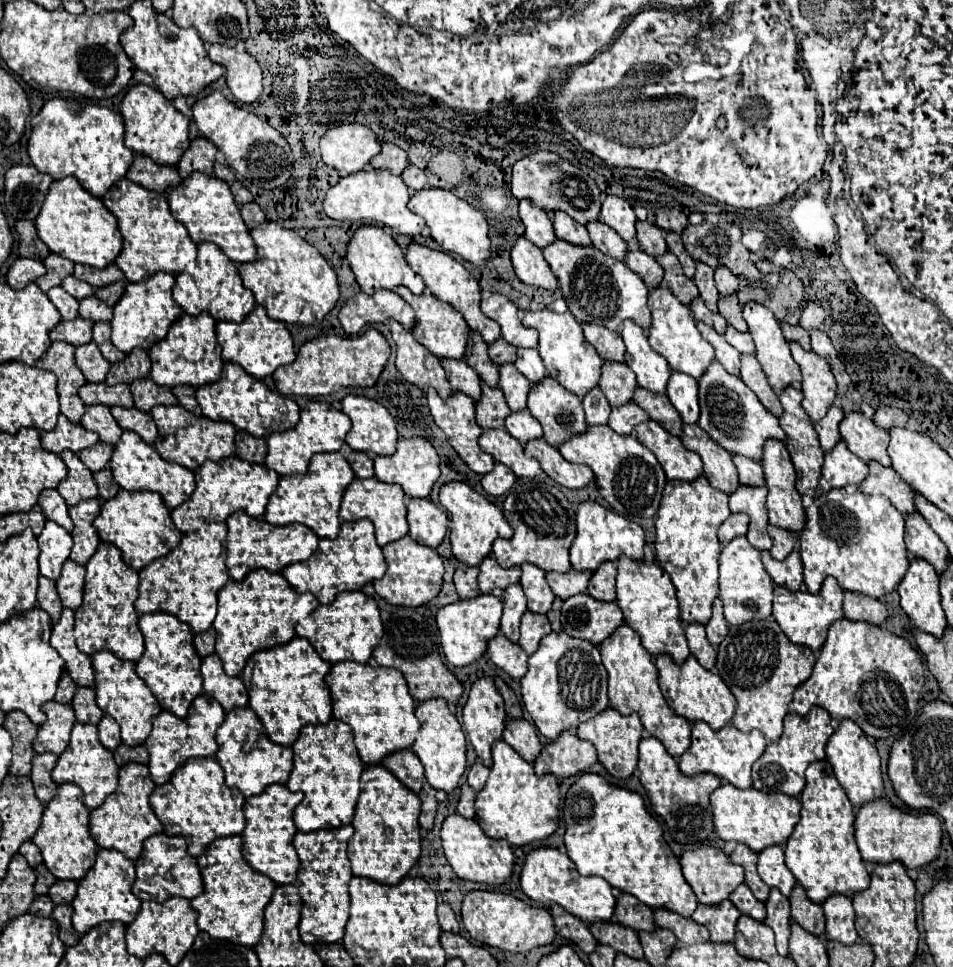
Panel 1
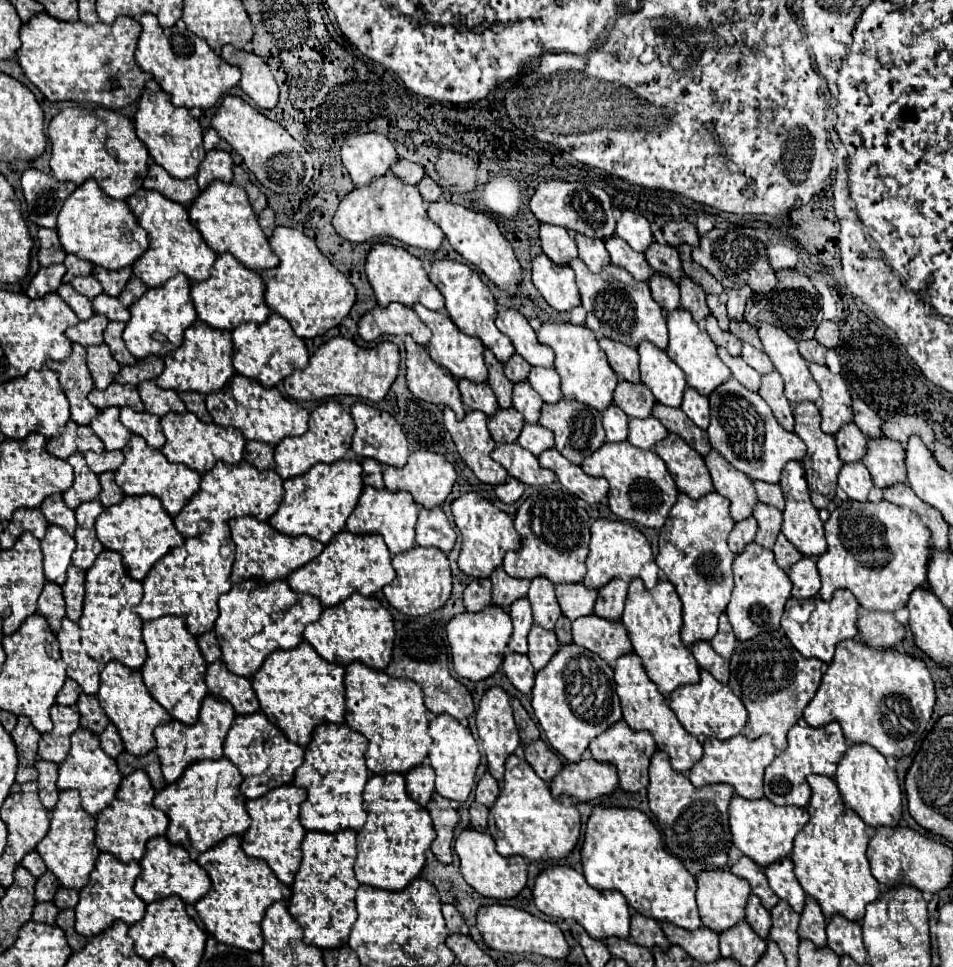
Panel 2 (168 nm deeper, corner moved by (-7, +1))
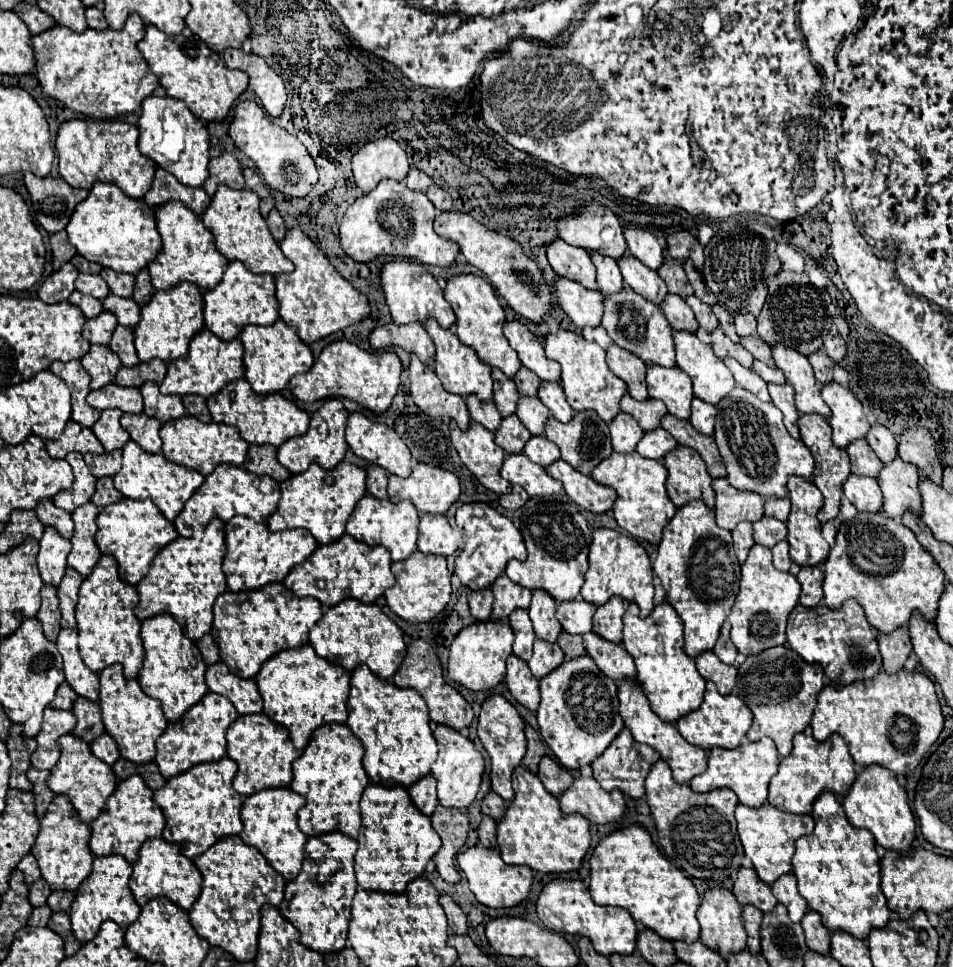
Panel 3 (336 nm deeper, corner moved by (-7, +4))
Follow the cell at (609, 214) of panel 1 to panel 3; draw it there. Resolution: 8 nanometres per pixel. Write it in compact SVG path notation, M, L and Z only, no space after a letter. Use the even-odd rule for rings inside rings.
M627 227L625 239L629 245L629 253L633 257L637 257L643 265L647 265L653 271L657 271L663 265L663 261L665 261L663 249L659 247L657 239L649 231L645 231L641 227Z

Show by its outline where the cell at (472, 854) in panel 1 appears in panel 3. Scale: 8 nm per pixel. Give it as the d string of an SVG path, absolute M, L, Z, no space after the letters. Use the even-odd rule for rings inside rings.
M471 847L467 851L463 851L459 857L459 869L467 875L469 881L469 889L475 893L477 901L485 907L493 907L493 909L501 909L501 907L515 907L521 901L527 899L529 891L531 891L531 883L533 883L533 871L529 867L509 867L497 849L489 851L485 847Z

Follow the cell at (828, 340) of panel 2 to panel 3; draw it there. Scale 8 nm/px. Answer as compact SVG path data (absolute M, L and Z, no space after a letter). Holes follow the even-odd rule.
M831 331L831 333L823 339L823 343L825 343L825 353L827 353L835 363L841 363L843 357L845 357L845 353L847 353L847 345L845 345L843 337L841 337L837 331Z

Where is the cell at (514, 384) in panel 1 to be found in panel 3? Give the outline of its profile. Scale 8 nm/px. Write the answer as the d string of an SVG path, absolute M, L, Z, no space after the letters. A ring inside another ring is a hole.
M521 397L517 407L517 417L531 431L531 435L543 435L545 423L549 419L549 409L537 397L533 399Z

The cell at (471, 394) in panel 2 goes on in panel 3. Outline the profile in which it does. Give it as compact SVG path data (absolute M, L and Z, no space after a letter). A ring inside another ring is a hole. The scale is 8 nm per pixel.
M469 395L467 407L469 407L469 415L471 415L471 419L473 419L475 423L483 425L483 427L489 429L491 433L495 433L495 431L499 429L499 425L501 425L501 415L499 415L499 411L497 411L497 407L495 407L493 401L481 403L479 399L473 399L473 395Z

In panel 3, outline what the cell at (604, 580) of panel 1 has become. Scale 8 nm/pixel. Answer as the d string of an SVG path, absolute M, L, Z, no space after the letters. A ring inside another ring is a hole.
M609 599L609 603L605 603L605 607L599 607L593 615L593 633L597 633L603 639L609 639L611 643L621 645L623 613L625 603L621 603L619 599Z

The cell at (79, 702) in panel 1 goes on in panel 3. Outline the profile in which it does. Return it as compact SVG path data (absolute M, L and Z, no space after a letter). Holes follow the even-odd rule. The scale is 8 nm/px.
M79 697L73 705L73 715L77 717L77 725L73 729L73 735L81 737L85 743L91 743L95 737L99 737L103 733L101 711L99 711L97 703Z

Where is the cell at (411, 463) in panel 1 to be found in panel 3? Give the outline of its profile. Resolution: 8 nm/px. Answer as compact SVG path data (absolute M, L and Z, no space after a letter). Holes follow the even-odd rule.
M417 463L409 479L391 475L387 491L391 503L411 501L419 513L445 515L449 507L459 499L461 485L457 475L441 471L439 467Z

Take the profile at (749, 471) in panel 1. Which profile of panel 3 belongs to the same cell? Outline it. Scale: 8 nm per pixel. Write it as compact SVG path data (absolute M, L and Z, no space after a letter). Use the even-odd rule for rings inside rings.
M767 499L765 501L765 515L775 517L775 519L779 519L783 523L787 523L789 511L791 511L789 499Z

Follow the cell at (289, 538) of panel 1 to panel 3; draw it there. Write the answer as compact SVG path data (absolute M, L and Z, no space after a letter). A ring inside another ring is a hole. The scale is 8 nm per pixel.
M235 515L229 523L225 523L225 543L227 553L223 559L223 573L229 591L235 593L283 581L291 567L303 563L317 547L317 541L305 529L273 533L265 527L265 523L253 523L253 519L245 519L243 515Z

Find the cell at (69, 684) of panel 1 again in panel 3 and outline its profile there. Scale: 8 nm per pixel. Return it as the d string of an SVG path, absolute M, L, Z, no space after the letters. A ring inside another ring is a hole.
M61 683L59 689L57 689L57 695L49 703L49 707L53 707L53 709L71 709L75 699L77 699L77 693L69 687L69 683Z

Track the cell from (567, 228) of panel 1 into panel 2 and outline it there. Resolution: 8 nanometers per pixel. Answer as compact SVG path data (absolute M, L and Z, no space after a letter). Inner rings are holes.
M575 234L575 242L577 242L577 248L579 248L579 258L587 264L589 270L597 272L601 270L601 266L609 264L609 252L605 250L605 244L603 240L599 238L589 238L585 234Z

